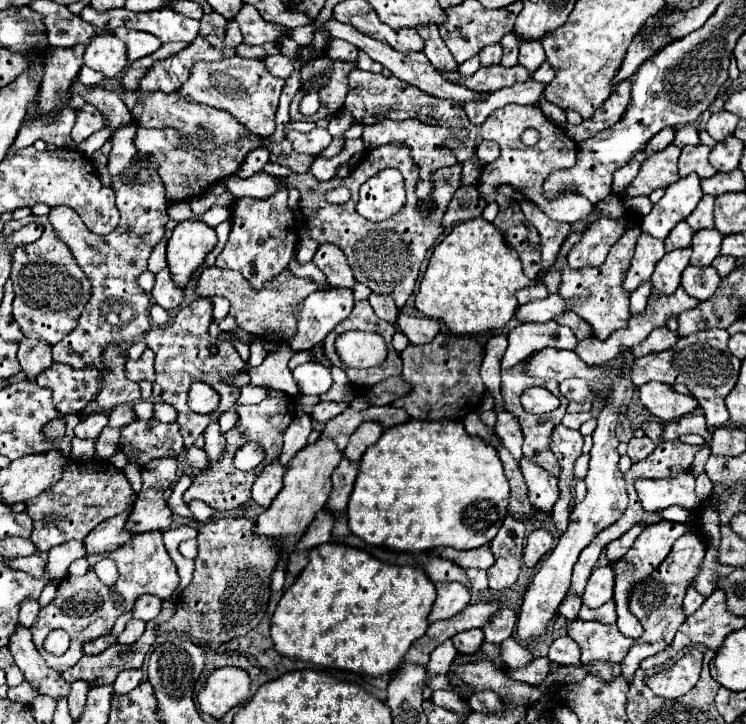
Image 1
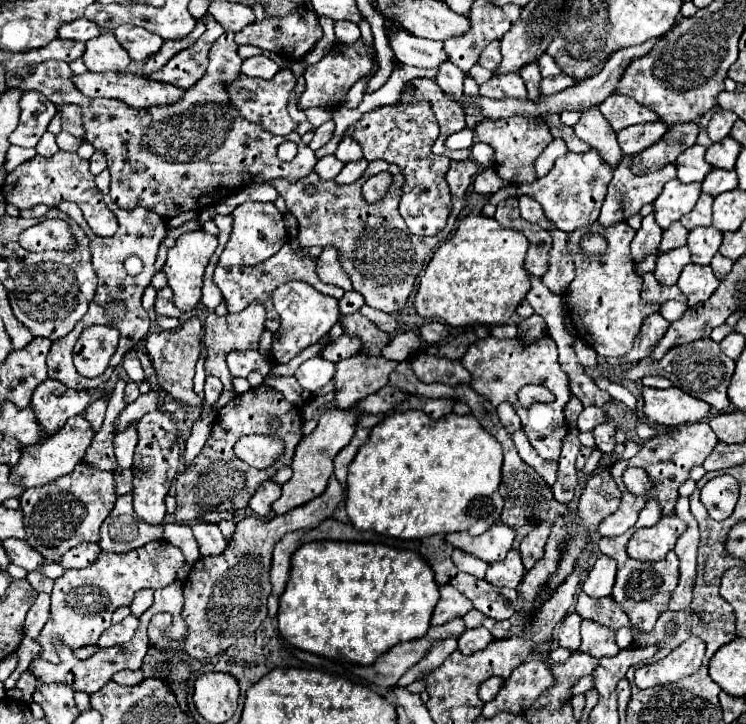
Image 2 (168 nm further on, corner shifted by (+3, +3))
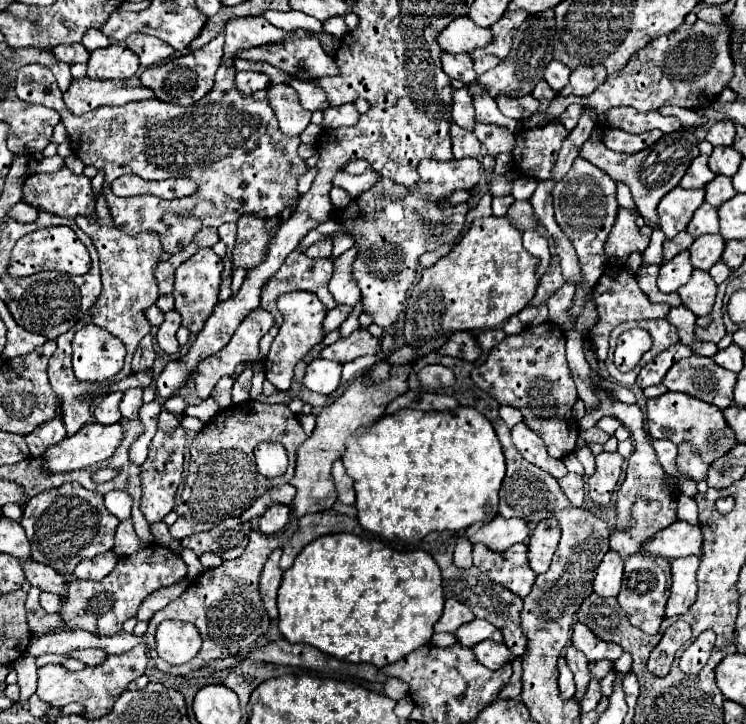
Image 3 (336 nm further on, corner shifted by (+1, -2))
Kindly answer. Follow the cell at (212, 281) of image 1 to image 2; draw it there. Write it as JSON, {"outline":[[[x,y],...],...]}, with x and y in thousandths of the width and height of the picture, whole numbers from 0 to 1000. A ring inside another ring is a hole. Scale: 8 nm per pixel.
{"outline":[[[383,334],[373,351],[367,351],[365,356],[359,356],[357,362],[346,365],[346,367],[338,367],[338,370],[327,370],[327,367],[311,367],[311,370],[295,370],[287,376],[287,392],[298,401],[300,406],[300,414],[306,420],[306,431],[324,431],[335,417],[349,417],[357,423],[357,431],[359,431],[359,442],[357,442],[357,453],[362,459],[370,459],[373,450],[375,450],[375,436],[370,434],[367,423],[365,423],[365,401],[373,398],[375,392],[383,392],[389,387],[405,387],[416,395],[421,395],[424,401],[434,403],[434,406],[442,406],[445,409],[453,409],[453,414],[458,412],[461,401],[453,401],[450,395],[440,395],[434,392],[426,378],[424,378],[424,356],[418,356],[413,348],[408,345],[394,345],[389,340],[389,334]]]}

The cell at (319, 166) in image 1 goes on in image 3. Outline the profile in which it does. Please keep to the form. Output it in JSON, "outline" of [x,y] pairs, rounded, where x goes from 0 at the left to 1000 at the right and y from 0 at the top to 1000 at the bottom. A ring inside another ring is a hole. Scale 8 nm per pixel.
{"outline":[[[453,236],[445,250],[448,250],[448,256],[464,261],[472,272],[480,272],[483,267],[493,264],[493,258],[499,258],[504,253],[504,247],[507,247],[507,242],[501,236],[493,236],[488,242],[466,242],[464,236]]]}

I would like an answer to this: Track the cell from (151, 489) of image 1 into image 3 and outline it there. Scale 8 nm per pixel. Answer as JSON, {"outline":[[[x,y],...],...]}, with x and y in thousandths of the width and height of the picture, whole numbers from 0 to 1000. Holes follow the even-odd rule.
{"outline":[[[225,568],[212,573],[212,595],[198,617],[198,631],[188,642],[188,664],[190,664],[190,686],[188,686],[188,706],[193,709],[198,722],[217,720],[233,703],[236,675],[244,662],[244,640],[247,640],[247,617],[249,617],[249,598],[241,587],[241,579]]]}

